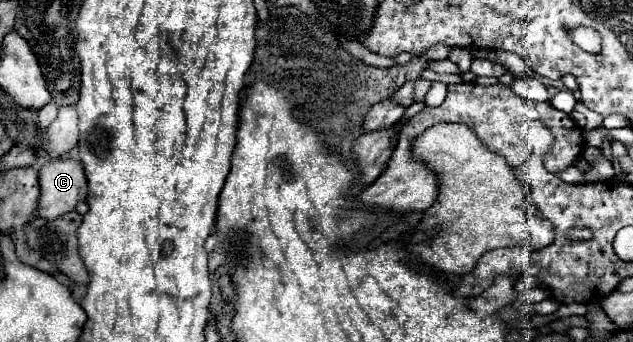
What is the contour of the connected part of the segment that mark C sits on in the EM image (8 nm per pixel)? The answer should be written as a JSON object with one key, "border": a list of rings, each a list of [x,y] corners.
{"border":[[[49,160],[39,168],[39,210],[35,216],[55,220],[87,198],[87,178],[75,160]]]}

